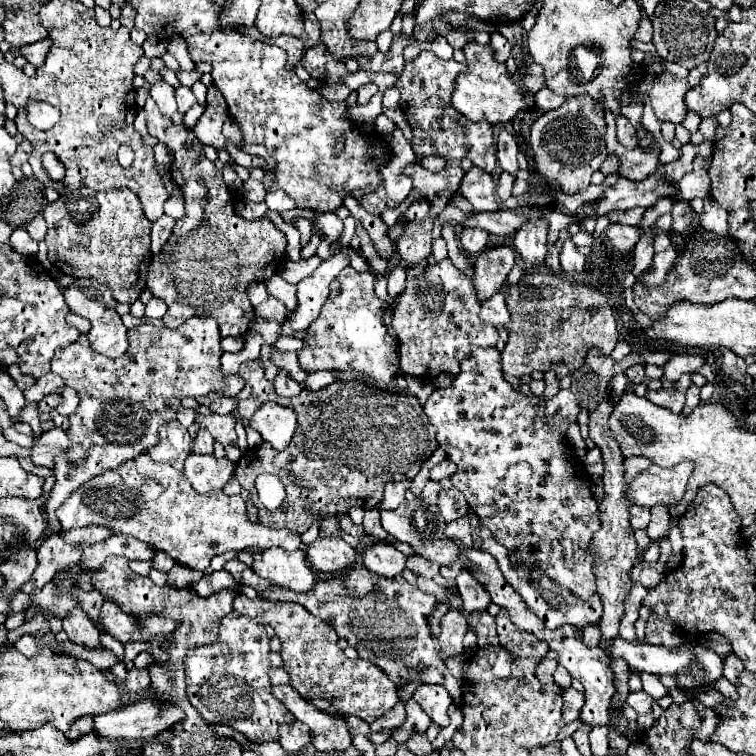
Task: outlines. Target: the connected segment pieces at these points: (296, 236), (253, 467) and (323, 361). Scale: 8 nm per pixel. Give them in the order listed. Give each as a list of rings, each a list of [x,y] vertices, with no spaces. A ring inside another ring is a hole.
[[[267,209],[265,215],[271,217],[271,221],[285,233],[287,237],[287,247],[285,250],[287,258],[294,262],[299,261],[302,247],[300,245],[300,233],[298,229],[293,224],[281,219],[281,215],[277,211],[273,211],[273,209]]]
[[[253,361],[243,363],[239,367],[239,375],[253,389],[249,397],[253,403],[249,399],[239,401],[239,409],[257,409],[257,401],[275,401],[291,407],[299,421],[299,435],[293,435],[287,449],[279,453],[271,449],[269,443],[261,443],[259,447],[245,451],[235,467],[235,477],[241,487],[249,491],[251,501],[257,507],[259,521],[265,527],[289,529],[301,535],[311,527],[315,517],[323,521],[329,515],[347,515],[351,507],[373,509],[381,501],[387,481],[415,477],[423,461],[437,449],[435,427],[431,427],[431,421],[423,413],[417,397],[407,392],[367,387],[357,381],[341,385],[337,379],[315,395],[303,391],[293,399],[285,399],[275,393],[273,385],[263,377],[261,367],[253,365]],[[259,473],[277,475],[287,491],[283,505],[275,511],[265,509],[257,501],[253,483]]]
[[[345,267],[339,277],[331,283],[331,293],[325,305],[321,307],[319,317],[307,327],[303,337],[305,347],[299,351],[299,363],[307,373],[327,369],[347,373],[349,369],[377,377],[387,367],[399,367],[399,345],[397,339],[389,335],[385,325],[385,315],[397,305],[397,297],[393,303],[379,299],[373,291],[377,281],[375,273],[357,273],[353,267]]]

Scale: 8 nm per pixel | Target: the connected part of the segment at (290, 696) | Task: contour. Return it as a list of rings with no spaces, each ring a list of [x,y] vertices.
[[[291,685],[273,687],[273,693],[277,695],[277,699],[287,703],[287,707],[301,723],[309,725],[309,729],[313,731],[313,745],[317,751],[341,753],[351,746],[352,739],[347,733],[345,718],[319,711],[317,707],[301,699]]]

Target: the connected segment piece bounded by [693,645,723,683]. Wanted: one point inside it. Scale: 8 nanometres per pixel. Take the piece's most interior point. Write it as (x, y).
(710, 661)

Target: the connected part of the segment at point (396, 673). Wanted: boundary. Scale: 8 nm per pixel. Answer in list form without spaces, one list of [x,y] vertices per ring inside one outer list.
[[[351,567],[351,571],[345,575],[319,581],[309,593],[293,593],[283,587],[275,587],[275,591],[265,595],[265,599],[293,601],[303,605],[309,613],[329,623],[339,637],[347,639],[349,645],[357,649],[361,659],[369,659],[381,671],[385,671],[393,683],[397,683],[399,677],[403,677],[407,683],[413,679],[437,683],[451,693],[457,705],[463,701],[461,683],[449,673],[445,661],[437,657],[437,647],[429,635],[427,617],[433,613],[437,599],[407,583],[403,575],[397,575],[397,579],[385,579],[367,571],[365,567]]]

